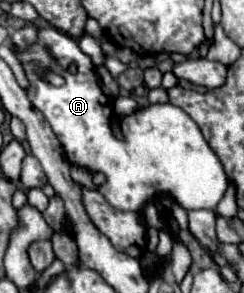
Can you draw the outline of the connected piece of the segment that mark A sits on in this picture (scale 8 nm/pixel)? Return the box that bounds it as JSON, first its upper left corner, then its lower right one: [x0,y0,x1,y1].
[16,27,228,211]

